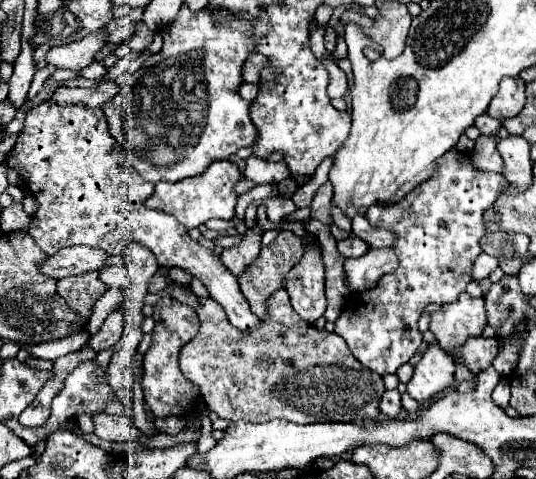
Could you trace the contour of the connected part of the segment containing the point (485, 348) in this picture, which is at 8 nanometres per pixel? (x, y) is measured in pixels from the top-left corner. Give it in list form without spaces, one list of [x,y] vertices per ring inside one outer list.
[[[475,337],[475,339],[469,339],[463,347],[459,347],[457,355],[469,367],[471,373],[477,373],[477,371],[487,369],[491,365],[497,351],[499,351],[497,339]]]

